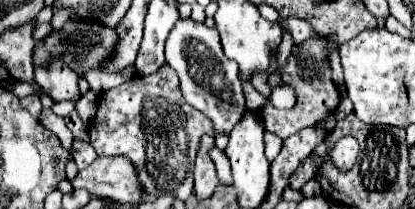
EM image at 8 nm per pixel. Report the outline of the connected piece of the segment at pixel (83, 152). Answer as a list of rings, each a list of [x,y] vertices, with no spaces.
[[[75,139],[75,143],[73,143],[71,155],[73,155],[73,161],[77,163],[79,169],[91,165],[91,163],[97,159],[97,153],[95,153],[95,149],[91,147],[91,143],[87,143],[87,141],[77,141],[77,139]]]

